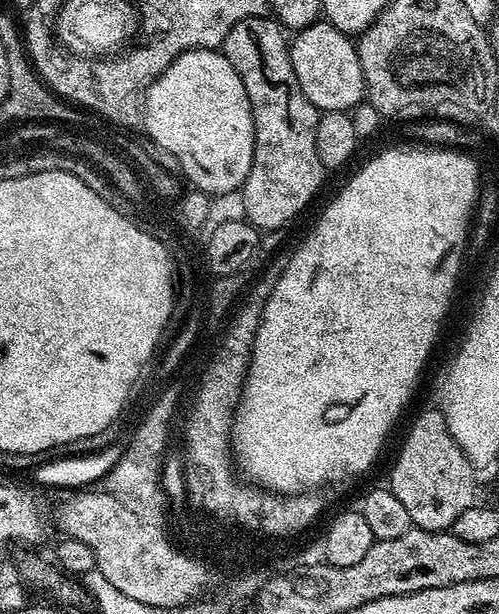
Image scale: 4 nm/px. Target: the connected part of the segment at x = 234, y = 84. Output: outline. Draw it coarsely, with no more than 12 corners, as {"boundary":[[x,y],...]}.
{"boundary":[[220,51],[179,54],[143,92],[145,132],[192,187],[236,192],[253,115]]}

